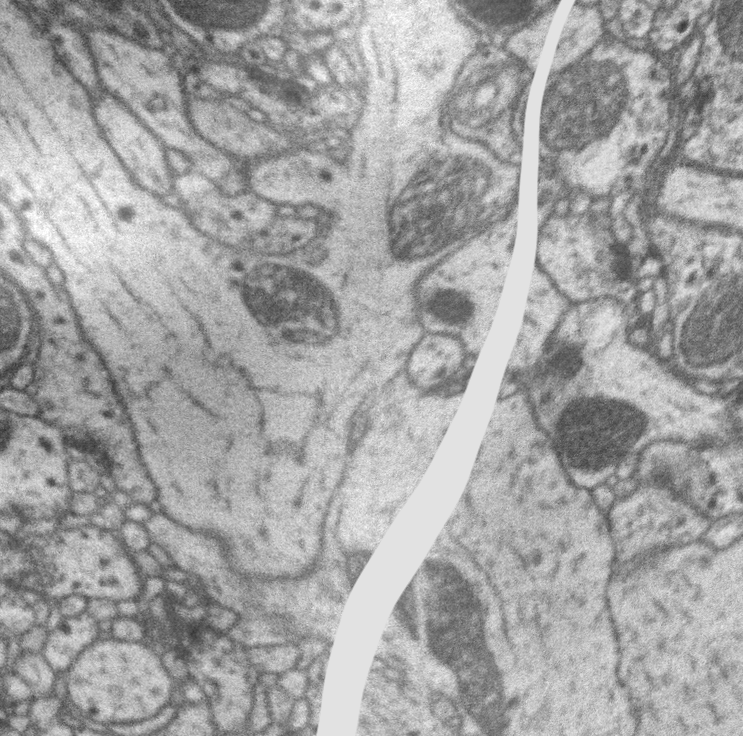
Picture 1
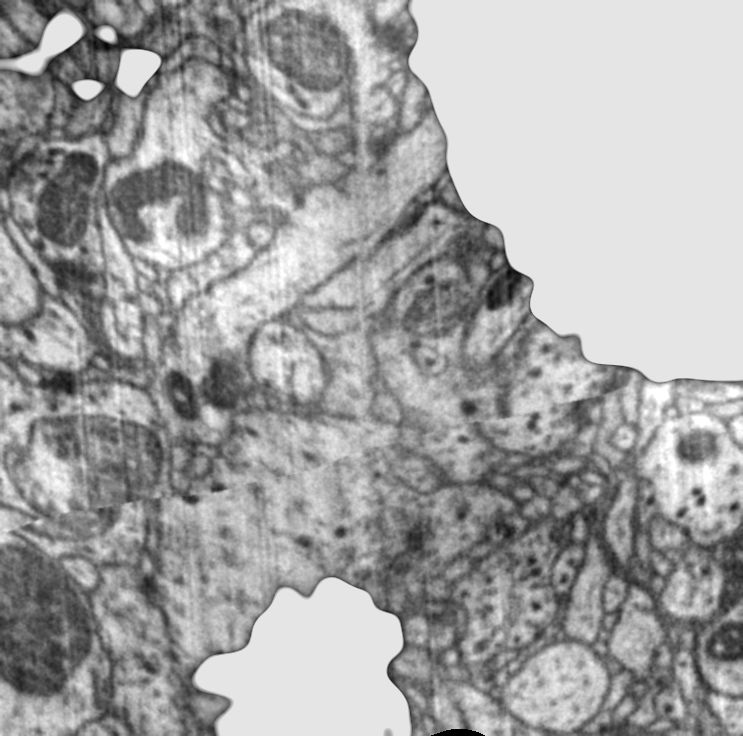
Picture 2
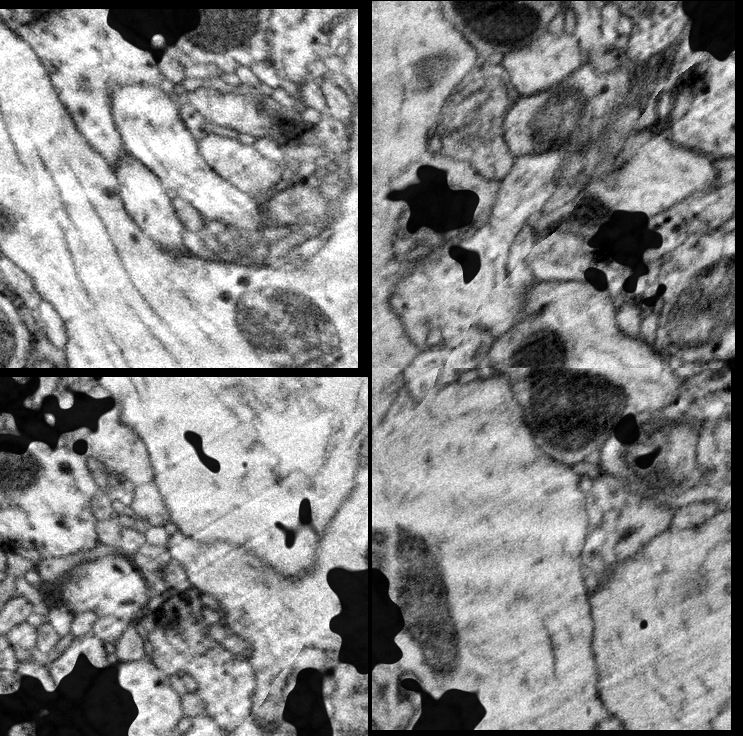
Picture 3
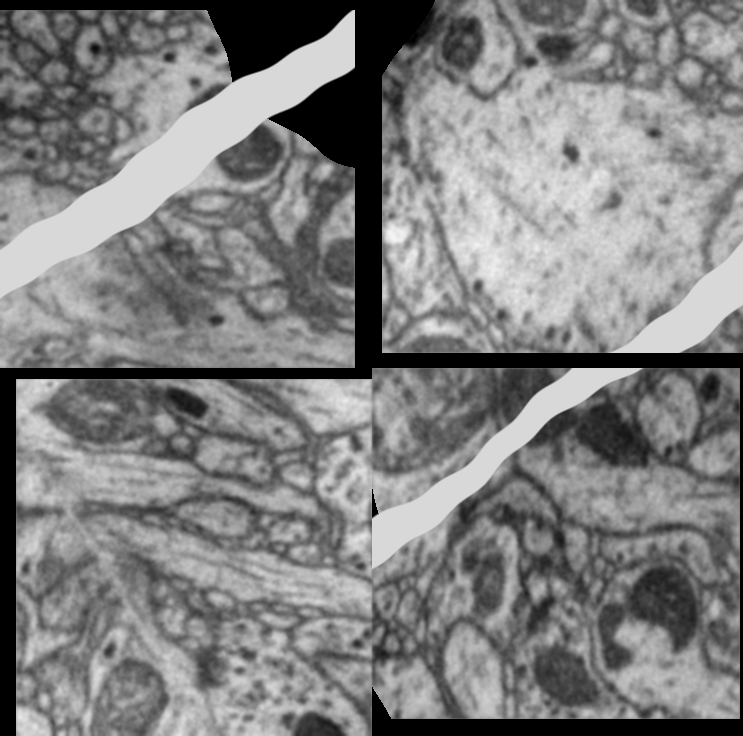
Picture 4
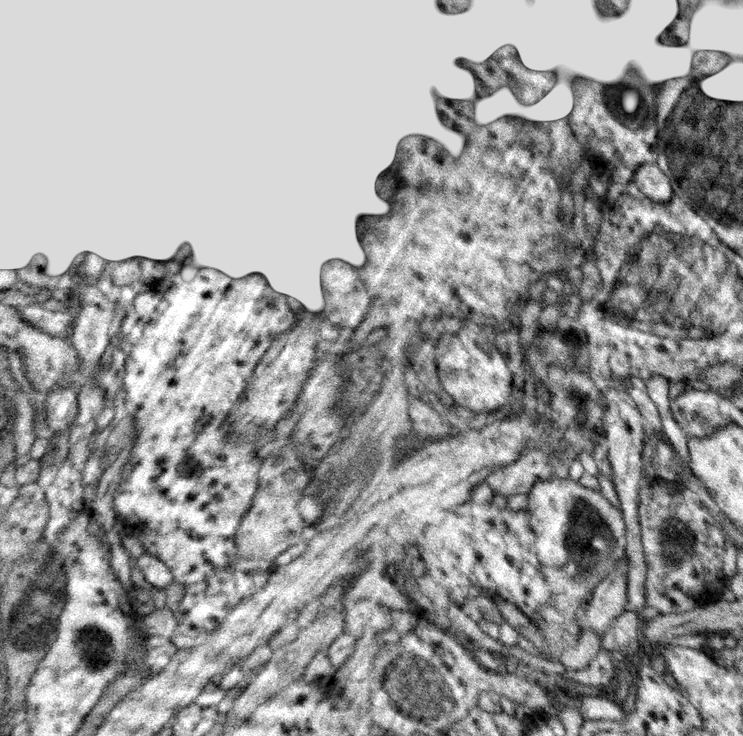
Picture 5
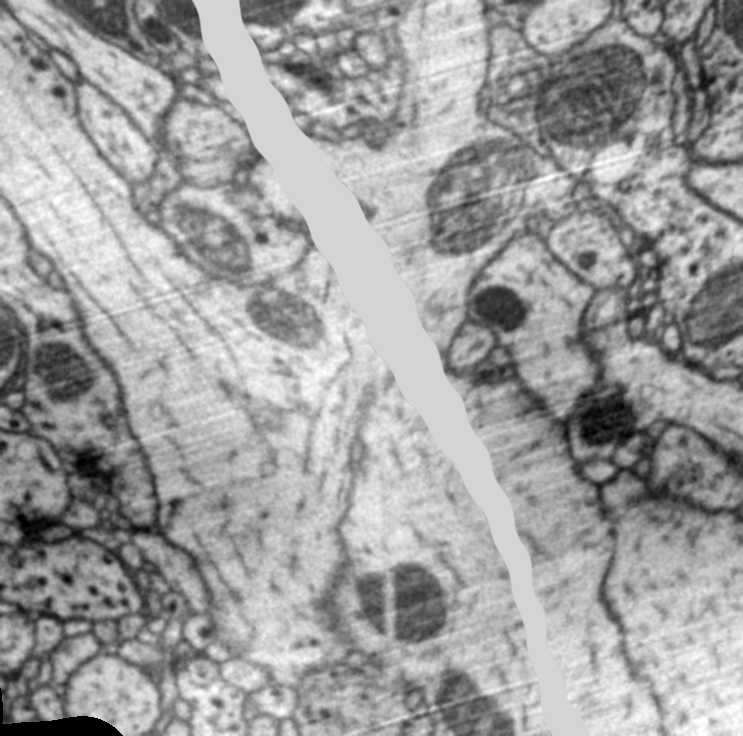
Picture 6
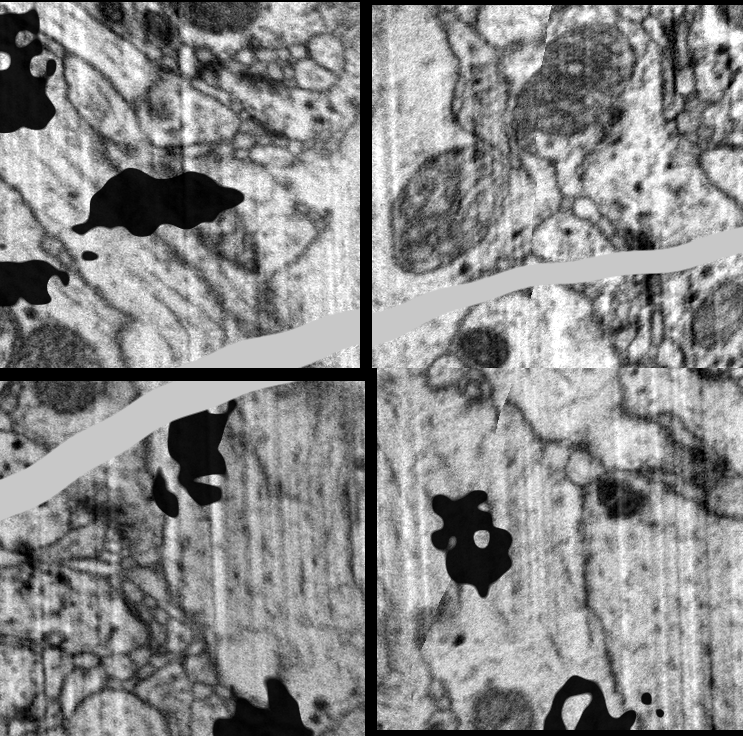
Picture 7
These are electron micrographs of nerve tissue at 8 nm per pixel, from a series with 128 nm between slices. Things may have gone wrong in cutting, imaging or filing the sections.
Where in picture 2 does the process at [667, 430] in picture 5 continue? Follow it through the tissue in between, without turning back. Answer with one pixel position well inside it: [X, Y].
[40, 271]

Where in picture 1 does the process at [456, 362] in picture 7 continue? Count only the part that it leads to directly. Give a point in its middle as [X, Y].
[440, 357]

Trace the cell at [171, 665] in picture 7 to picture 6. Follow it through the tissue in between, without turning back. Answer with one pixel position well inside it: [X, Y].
[133, 651]

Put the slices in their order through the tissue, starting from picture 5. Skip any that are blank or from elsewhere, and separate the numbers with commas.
5, 2, 4, 3, 1, 6, 7

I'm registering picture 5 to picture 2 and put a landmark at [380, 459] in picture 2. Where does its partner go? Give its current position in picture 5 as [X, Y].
[355, 279]

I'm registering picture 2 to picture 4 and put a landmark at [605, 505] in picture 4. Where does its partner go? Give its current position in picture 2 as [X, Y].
[187, 319]

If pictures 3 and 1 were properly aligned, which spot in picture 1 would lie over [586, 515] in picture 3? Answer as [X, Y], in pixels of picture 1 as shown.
[607, 539]

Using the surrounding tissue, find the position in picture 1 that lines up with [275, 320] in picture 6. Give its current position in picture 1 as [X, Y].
[277, 305]

